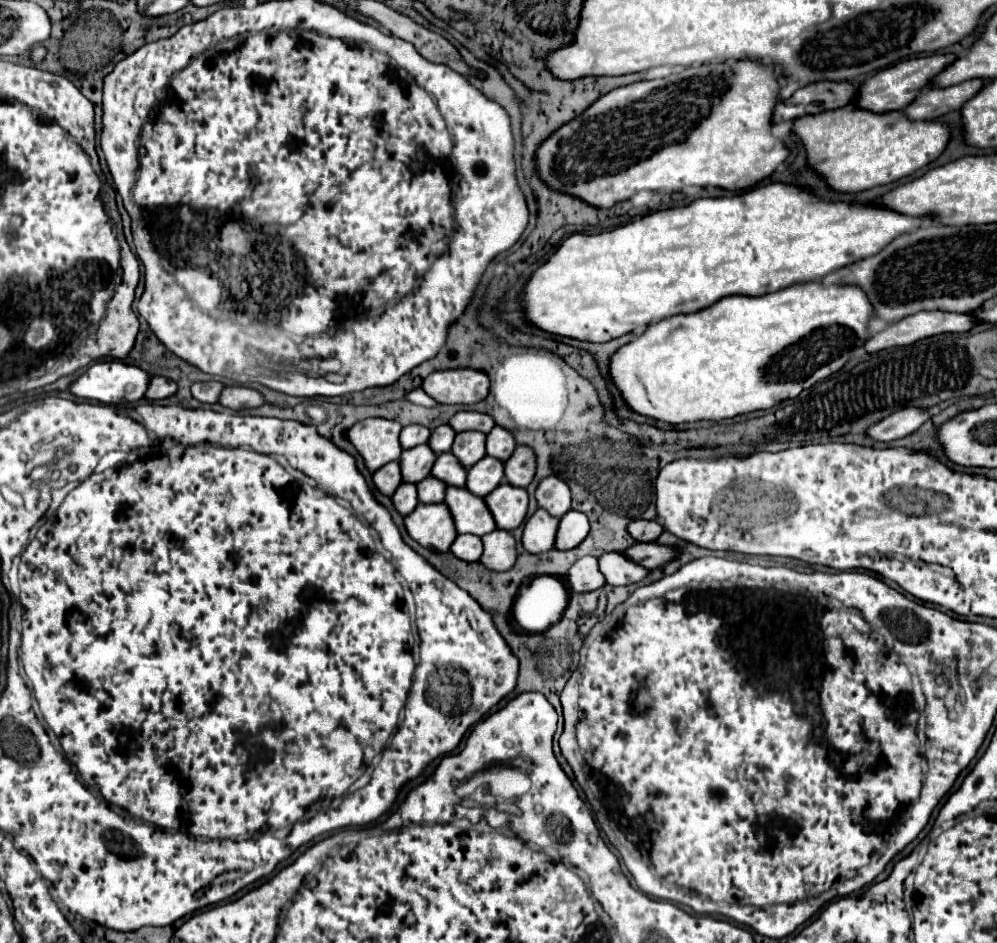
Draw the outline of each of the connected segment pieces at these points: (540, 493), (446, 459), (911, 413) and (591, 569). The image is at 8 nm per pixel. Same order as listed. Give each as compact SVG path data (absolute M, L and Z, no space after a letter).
M548 475L540 481L536 489L536 501L538 501L538 507L546 509L550 515L562 517L564 513L570 511L572 493L570 493L570 487L560 477Z
M450 451L438 455L432 467L432 475L436 475L436 479L444 479L444 483L448 485L456 485L456 487L466 485L466 469Z
M906 407L890 417L878 421L874 427L868 429L868 435L878 441L892 441L892 439L902 439L910 433L914 433L924 421L928 421L930 409L928 407Z
M598 557L578 559L570 567L570 571L566 575L566 583L568 583L570 591L574 591L574 593L586 593L586 591L594 591L594 589L604 587L606 579L600 573Z

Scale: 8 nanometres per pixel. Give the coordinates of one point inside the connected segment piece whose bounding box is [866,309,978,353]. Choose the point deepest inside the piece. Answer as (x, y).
(926, 323)

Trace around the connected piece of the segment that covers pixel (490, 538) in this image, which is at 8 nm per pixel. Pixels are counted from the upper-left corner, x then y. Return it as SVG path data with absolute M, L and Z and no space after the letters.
M494 529L482 537L484 553L480 561L492 571L506 571L516 563L516 539L510 531Z

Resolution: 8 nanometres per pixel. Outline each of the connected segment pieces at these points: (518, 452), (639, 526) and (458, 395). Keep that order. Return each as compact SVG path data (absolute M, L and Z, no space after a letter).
M518 445L512 457L504 463L506 481L516 487L528 487L536 475L536 453L528 445Z
M634 519L628 525L628 533L638 539L638 541L656 541L660 537L660 533L664 531L664 527L658 521L648 521L648 519Z
M442 369L430 373L422 389L436 399L438 403L446 405L470 405L482 401L488 395L490 379L484 371L476 369Z

